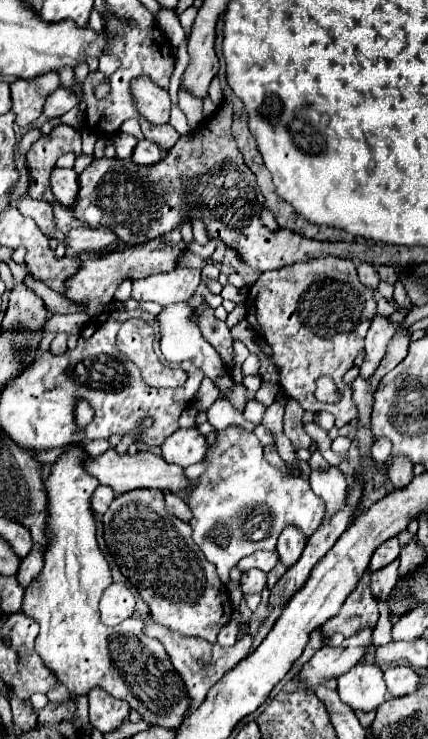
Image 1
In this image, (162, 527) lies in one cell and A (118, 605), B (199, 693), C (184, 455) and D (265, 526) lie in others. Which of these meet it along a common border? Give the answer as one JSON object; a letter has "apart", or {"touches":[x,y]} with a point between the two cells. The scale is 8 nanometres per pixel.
{"A":{"touches":[132,587]},"B":{"touches":[183,634]},"C":"apart","D":{"touches":[203,553]}}

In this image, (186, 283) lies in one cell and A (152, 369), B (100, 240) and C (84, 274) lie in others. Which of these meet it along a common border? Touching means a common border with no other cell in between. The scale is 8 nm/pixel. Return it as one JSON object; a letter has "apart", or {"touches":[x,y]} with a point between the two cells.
{"A":"apart","B":"apart","C":{"touches":[154,273]}}

